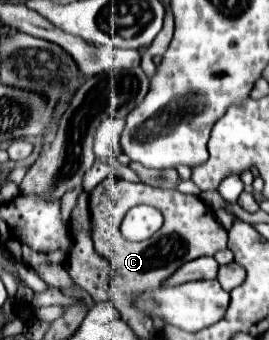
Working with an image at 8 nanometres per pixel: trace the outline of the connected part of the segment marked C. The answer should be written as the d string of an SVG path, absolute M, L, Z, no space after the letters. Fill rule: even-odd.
M107 176L89 194L89 210L93 218L93 242L95 252L107 258L113 266L113 280L127 292L141 294L157 288L179 266L199 256L213 256L227 248L227 230L217 224L213 212L199 196L181 194L179 190L153 190L141 182L127 182L117 176ZM149 204L163 214L163 226L143 242L129 242L121 234L121 222L125 214L137 206Z

